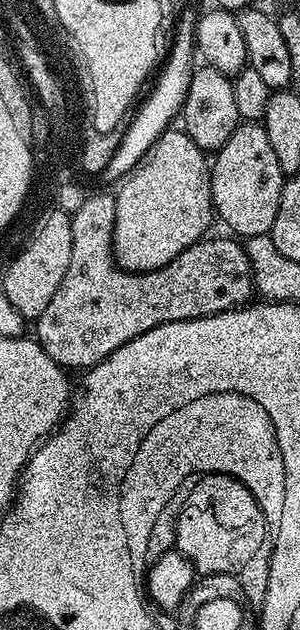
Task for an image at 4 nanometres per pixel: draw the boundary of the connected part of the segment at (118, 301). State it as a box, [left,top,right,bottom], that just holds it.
[36,192,255,371]

